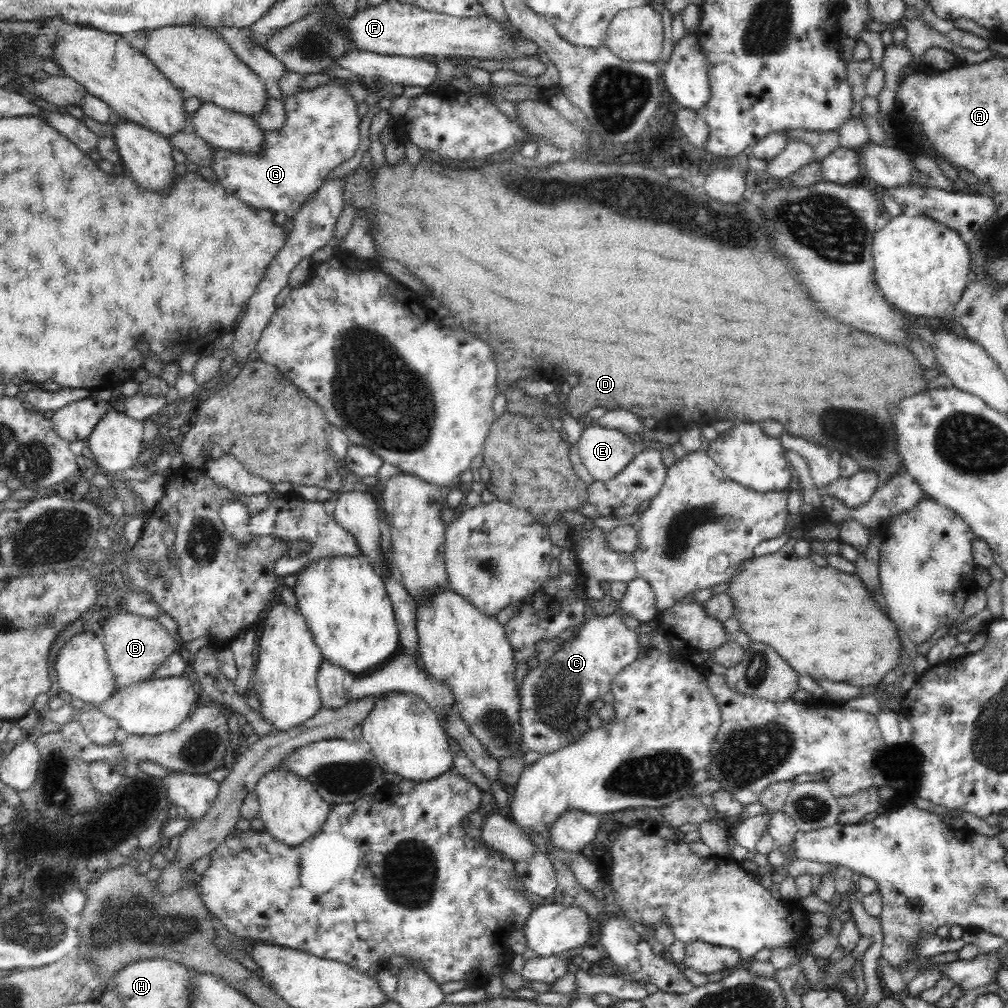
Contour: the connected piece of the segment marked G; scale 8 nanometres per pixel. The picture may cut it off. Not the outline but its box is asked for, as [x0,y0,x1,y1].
[210,78,363,219]

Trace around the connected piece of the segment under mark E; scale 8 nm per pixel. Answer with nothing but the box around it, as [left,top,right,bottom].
[576,422,636,481]

